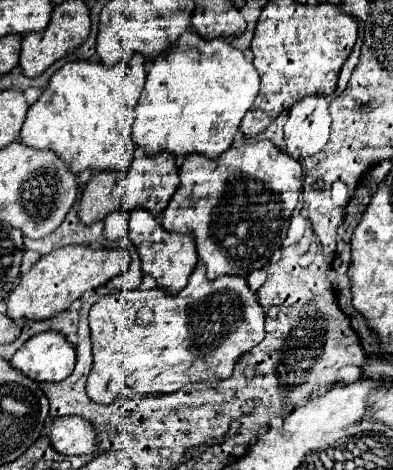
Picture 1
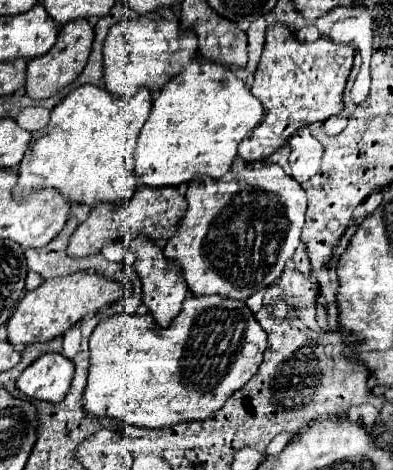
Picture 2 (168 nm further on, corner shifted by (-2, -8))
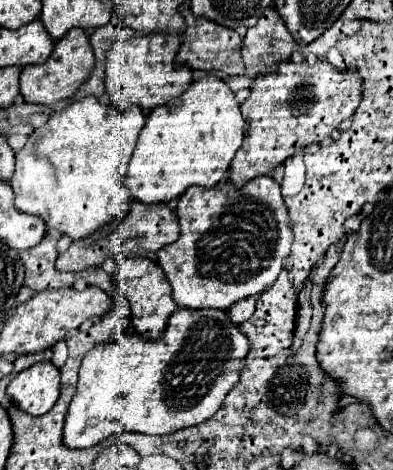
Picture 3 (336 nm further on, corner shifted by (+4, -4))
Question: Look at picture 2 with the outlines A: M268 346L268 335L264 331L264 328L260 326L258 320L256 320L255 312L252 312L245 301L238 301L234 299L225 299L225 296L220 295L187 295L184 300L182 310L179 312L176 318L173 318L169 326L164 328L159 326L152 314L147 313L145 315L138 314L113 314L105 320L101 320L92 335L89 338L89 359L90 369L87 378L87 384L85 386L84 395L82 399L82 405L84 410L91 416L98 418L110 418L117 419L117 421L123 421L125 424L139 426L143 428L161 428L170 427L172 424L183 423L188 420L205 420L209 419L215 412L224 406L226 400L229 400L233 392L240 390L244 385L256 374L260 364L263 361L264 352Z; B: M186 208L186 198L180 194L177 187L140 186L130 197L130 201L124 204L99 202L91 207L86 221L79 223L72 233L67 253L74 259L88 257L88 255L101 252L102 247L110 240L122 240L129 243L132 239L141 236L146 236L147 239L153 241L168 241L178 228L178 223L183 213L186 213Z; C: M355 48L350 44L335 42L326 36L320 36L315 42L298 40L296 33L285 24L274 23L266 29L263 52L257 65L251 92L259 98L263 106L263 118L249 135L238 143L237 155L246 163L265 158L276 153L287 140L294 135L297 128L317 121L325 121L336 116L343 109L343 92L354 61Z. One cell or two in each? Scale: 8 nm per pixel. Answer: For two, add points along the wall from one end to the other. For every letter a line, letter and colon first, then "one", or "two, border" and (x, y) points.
A: one
B: one
C: one

